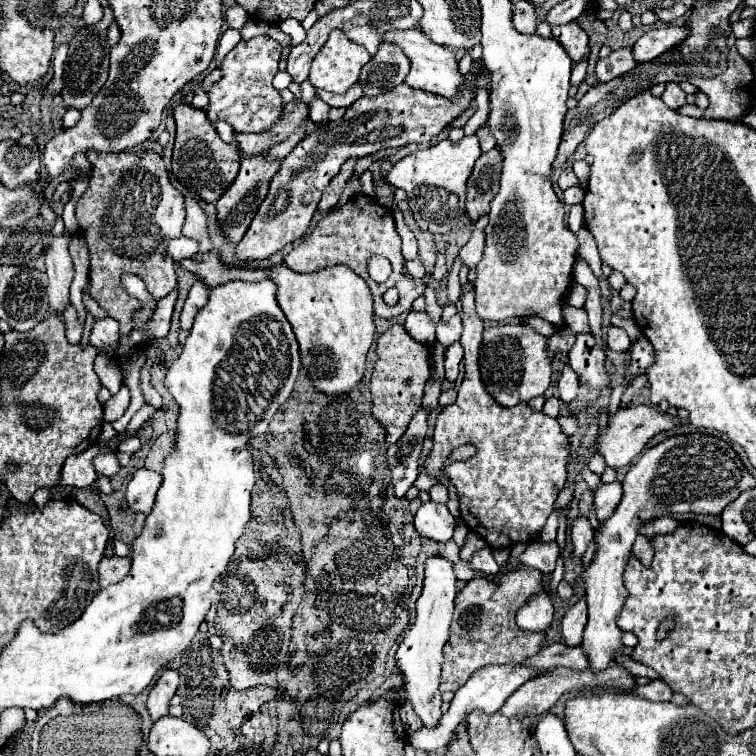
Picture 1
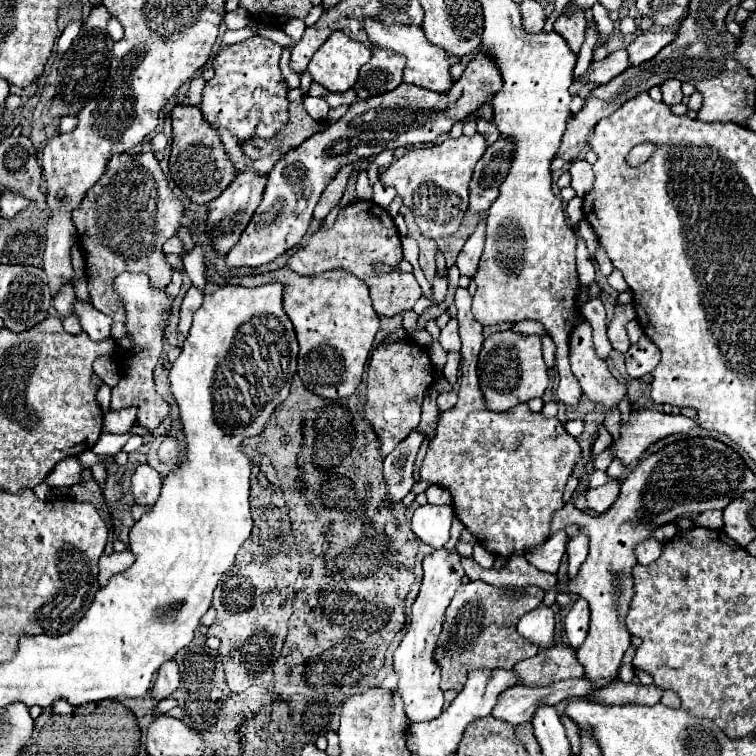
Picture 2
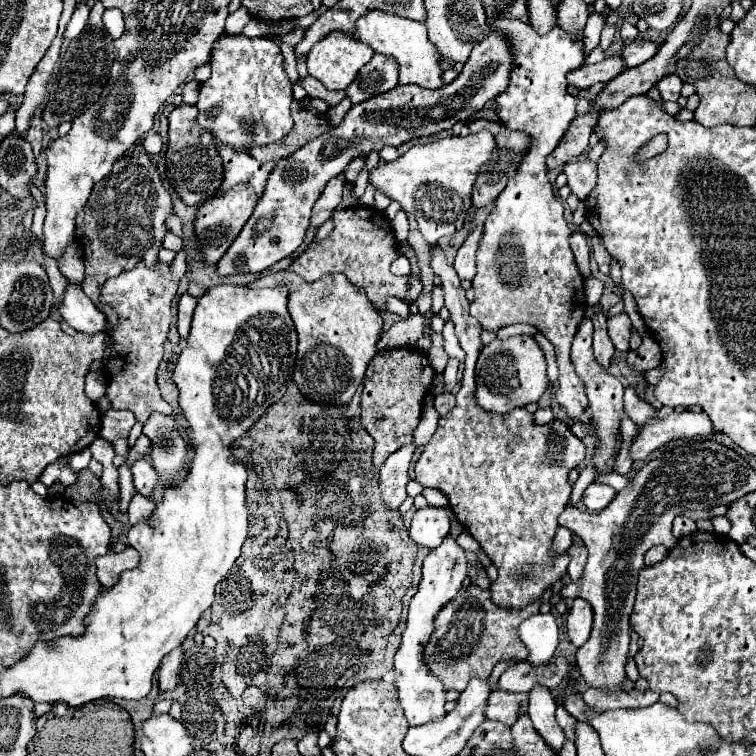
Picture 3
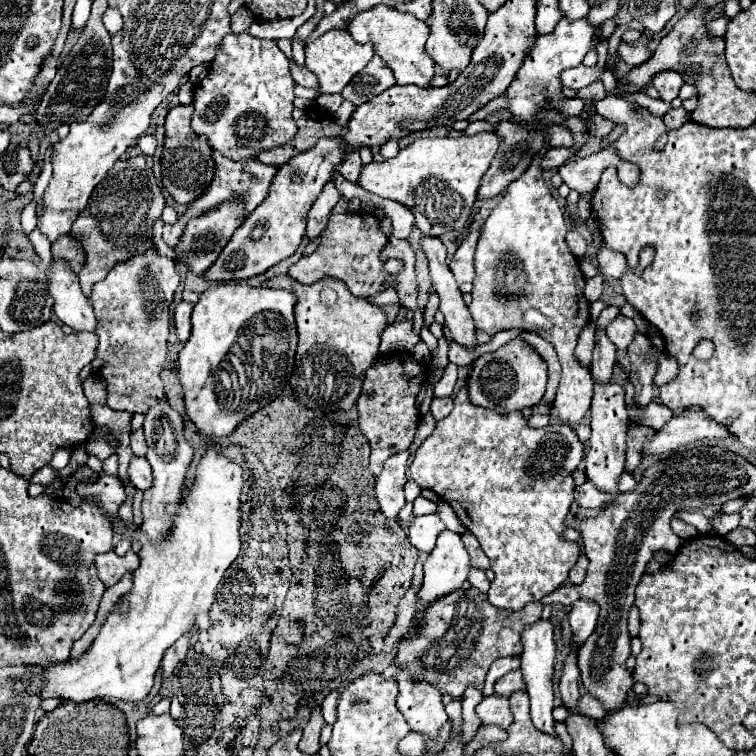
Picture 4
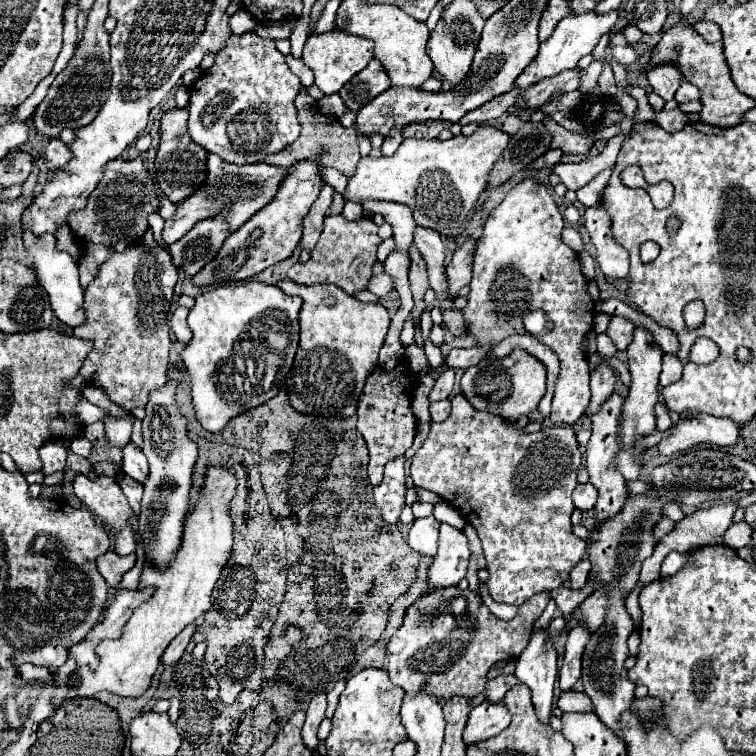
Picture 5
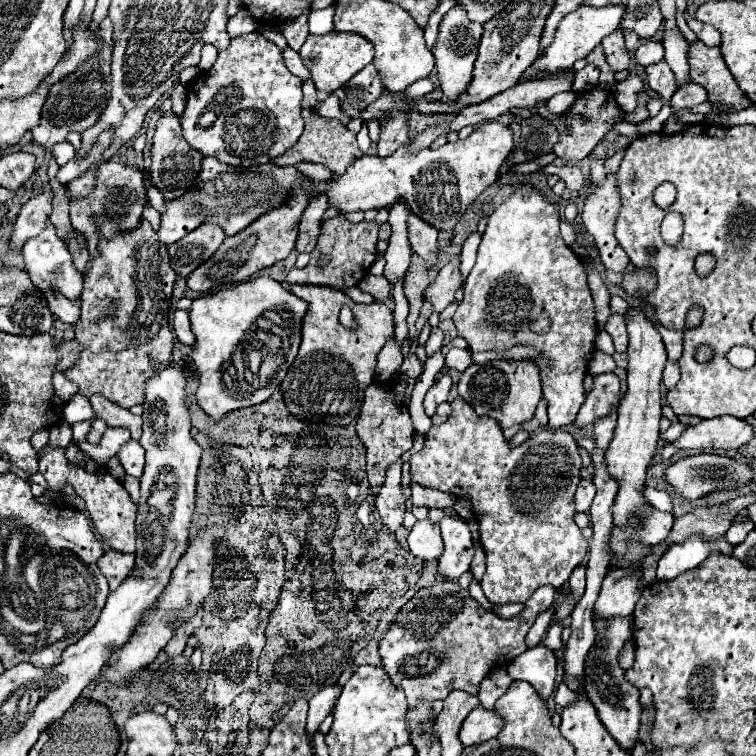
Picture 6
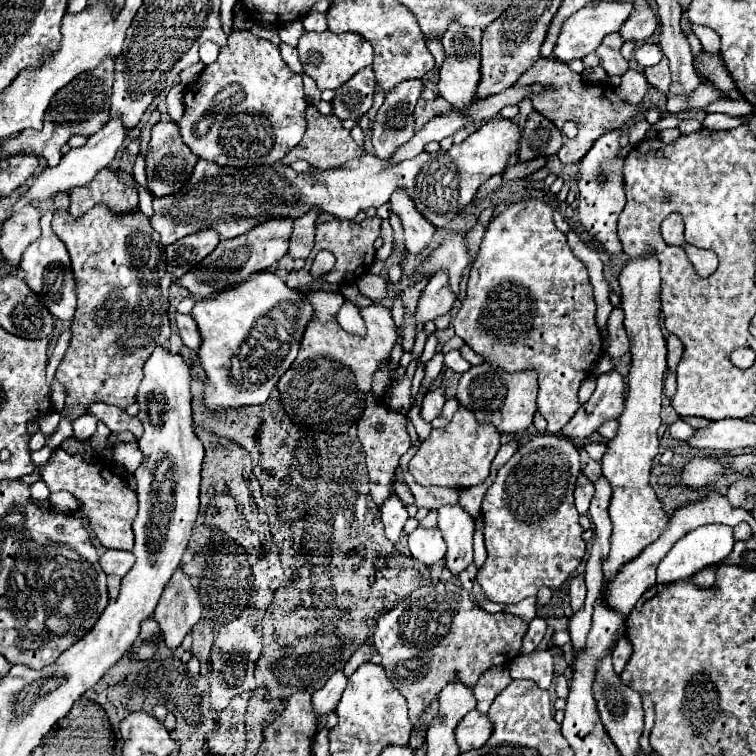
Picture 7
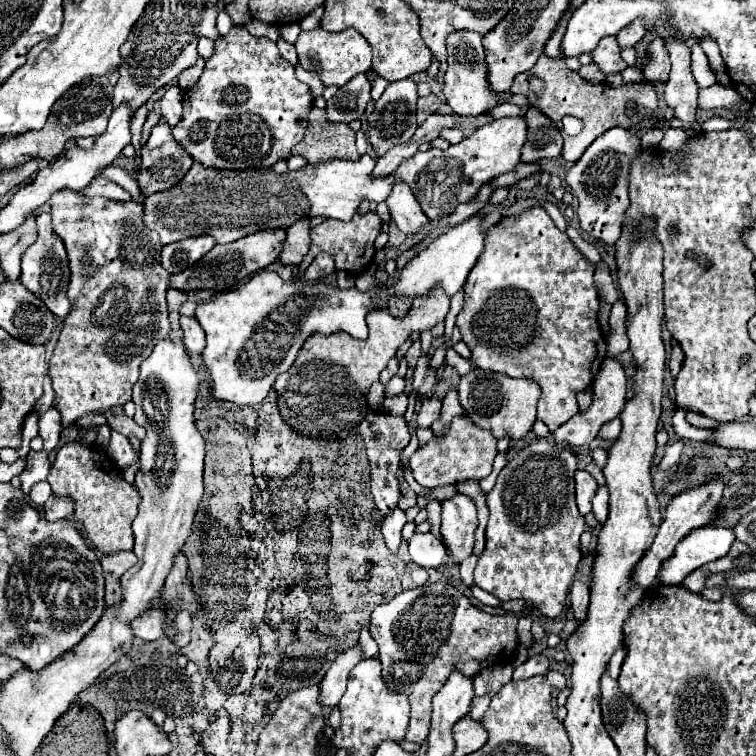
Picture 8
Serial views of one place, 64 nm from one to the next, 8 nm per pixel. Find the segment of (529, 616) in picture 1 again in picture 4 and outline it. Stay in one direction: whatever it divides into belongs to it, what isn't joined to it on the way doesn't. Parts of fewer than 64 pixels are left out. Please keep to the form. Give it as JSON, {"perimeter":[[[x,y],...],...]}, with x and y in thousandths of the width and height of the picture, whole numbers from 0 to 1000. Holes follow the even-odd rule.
{"perimeter":[[[712,820],[701,828],[693,831],[690,836],[690,881],[688,889],[693,894],[696,915],[701,921],[701,944],[704,955],[712,966],[735,971],[733,968],[733,950],[730,950],[730,937],[733,937],[733,915],[730,915],[730,897],[733,897],[733,873],[735,873],[735,852],[733,852],[733,828],[728,820]]]}

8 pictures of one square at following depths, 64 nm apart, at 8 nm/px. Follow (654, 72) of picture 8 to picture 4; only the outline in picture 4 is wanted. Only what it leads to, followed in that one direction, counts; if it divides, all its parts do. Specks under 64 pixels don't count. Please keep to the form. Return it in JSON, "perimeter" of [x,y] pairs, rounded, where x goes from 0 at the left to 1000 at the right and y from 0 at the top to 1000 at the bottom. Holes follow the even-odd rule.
{"perimeter":[[[884,93],[884,95],[870,95],[862,103],[862,114],[873,122],[873,130],[878,135],[889,135],[897,127],[897,119],[902,114],[902,101],[894,93]]]}

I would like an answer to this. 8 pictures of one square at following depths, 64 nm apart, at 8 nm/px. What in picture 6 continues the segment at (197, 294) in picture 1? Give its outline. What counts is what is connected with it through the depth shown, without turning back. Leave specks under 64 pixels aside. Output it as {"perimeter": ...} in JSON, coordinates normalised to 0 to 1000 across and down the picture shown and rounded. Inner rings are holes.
{"perimeter":[[[233,410],[233,415],[230,415],[230,439],[233,439],[233,447],[235,447],[241,455],[257,458],[259,444],[257,444],[257,439],[251,437],[251,421],[249,421],[249,413]]]}

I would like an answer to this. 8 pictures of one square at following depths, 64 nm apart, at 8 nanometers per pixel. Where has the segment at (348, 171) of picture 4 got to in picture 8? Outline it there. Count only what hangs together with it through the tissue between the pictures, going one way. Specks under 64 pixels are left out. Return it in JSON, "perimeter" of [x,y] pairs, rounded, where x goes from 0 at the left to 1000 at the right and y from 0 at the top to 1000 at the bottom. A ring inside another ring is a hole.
{"perimeter":[[[413,143],[402,183],[386,196],[386,204],[402,206],[407,214],[426,212],[474,212],[471,175],[460,164],[439,164],[431,148]]]}

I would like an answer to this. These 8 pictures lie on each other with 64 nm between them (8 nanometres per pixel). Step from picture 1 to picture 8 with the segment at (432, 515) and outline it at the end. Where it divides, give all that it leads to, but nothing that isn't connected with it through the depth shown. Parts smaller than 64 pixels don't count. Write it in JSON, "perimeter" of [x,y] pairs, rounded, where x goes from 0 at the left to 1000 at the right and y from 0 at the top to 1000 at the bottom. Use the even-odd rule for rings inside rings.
{"perimeter":[[[548,706],[542,720],[542,738],[558,751],[579,751],[587,743],[587,720],[566,706]]]}

